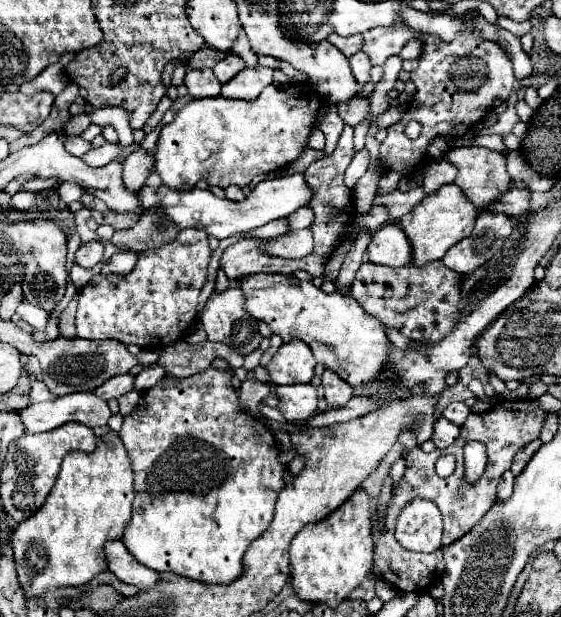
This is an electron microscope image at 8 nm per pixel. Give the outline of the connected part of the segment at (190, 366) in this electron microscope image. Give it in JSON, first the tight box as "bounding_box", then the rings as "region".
{"bounding_box":[157,342,243,376],"region":[[[175,342],[169,344],[167,348],[161,350],[161,358],[157,364],[163,364],[167,368],[169,376],[193,376],[201,372],[203,368],[209,368],[215,358],[225,360],[231,368],[241,368],[243,366],[243,356],[231,350],[225,344],[215,344],[215,342],[201,342],[201,344],[185,344],[185,342]]]}

